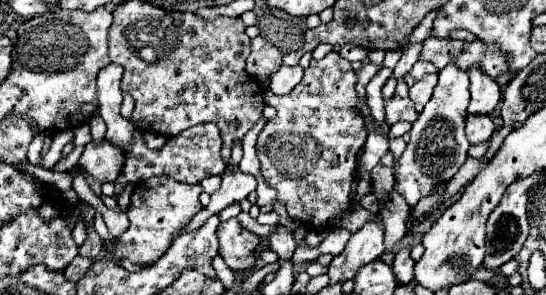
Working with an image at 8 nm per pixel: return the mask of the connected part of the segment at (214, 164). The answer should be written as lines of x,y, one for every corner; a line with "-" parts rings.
201,123
191,129
185,129
177,137
169,137
167,143
163,145
163,149
159,149
159,151
147,149
143,145
141,131
137,131
135,139
133,139
133,147
129,151
129,157
125,159
123,175
117,179
121,183
115,185
114,197
117,199
128,183
146,181
155,175
173,177
175,181
181,181
181,183
199,183
205,177
223,175
225,167
227,167
227,163
221,159
221,135
219,135
217,127
213,127
213,123
205,123
205,125

